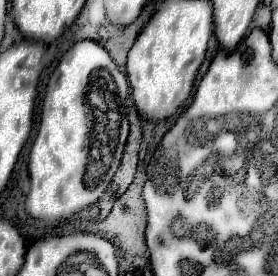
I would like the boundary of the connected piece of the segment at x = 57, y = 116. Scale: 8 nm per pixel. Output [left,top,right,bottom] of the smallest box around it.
[26,40,128,220]

